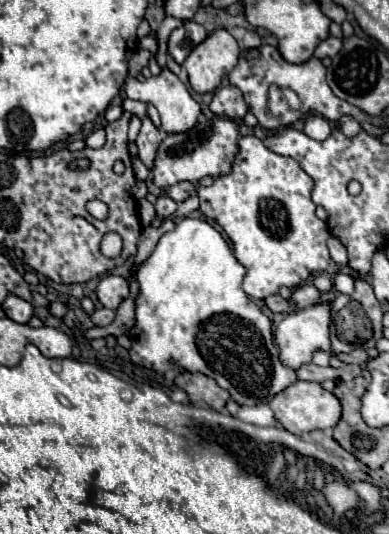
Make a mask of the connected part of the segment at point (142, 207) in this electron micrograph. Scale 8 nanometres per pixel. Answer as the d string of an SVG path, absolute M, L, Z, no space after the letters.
M138 200L138 214L144 226L150 226L150 222L154 220L154 206L148 200Z

